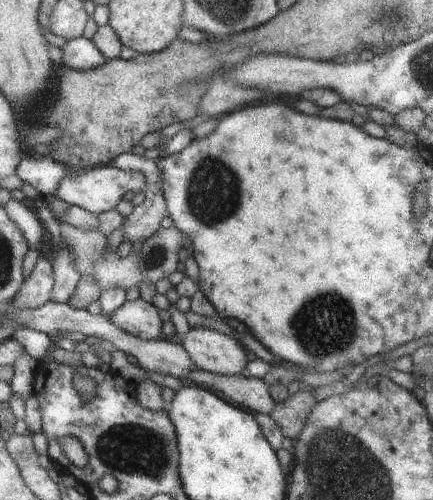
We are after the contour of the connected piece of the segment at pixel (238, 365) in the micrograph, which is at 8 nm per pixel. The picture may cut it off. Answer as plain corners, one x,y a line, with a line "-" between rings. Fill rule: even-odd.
189,327
180,345
199,371
216,375
245,373
247,350
228,334

